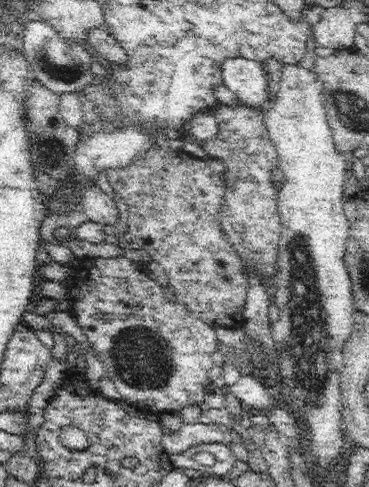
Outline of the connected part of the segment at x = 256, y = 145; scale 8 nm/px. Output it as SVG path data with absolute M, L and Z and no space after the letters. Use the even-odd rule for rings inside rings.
M218 102L210 111L216 119L217 129L211 137L202 139L199 142L207 159L220 160L220 164L224 166L222 173L224 192L217 212L218 226L229 247L234 250L245 274L257 276L260 284L270 286L270 282L275 284L278 272L280 272L280 267L278 267L281 247L279 238L282 234L282 221L278 210L280 193L278 188L274 186L276 184L274 170L279 168L280 160L266 126L267 112L261 111L256 106L246 108L242 102L236 102L232 105Z

